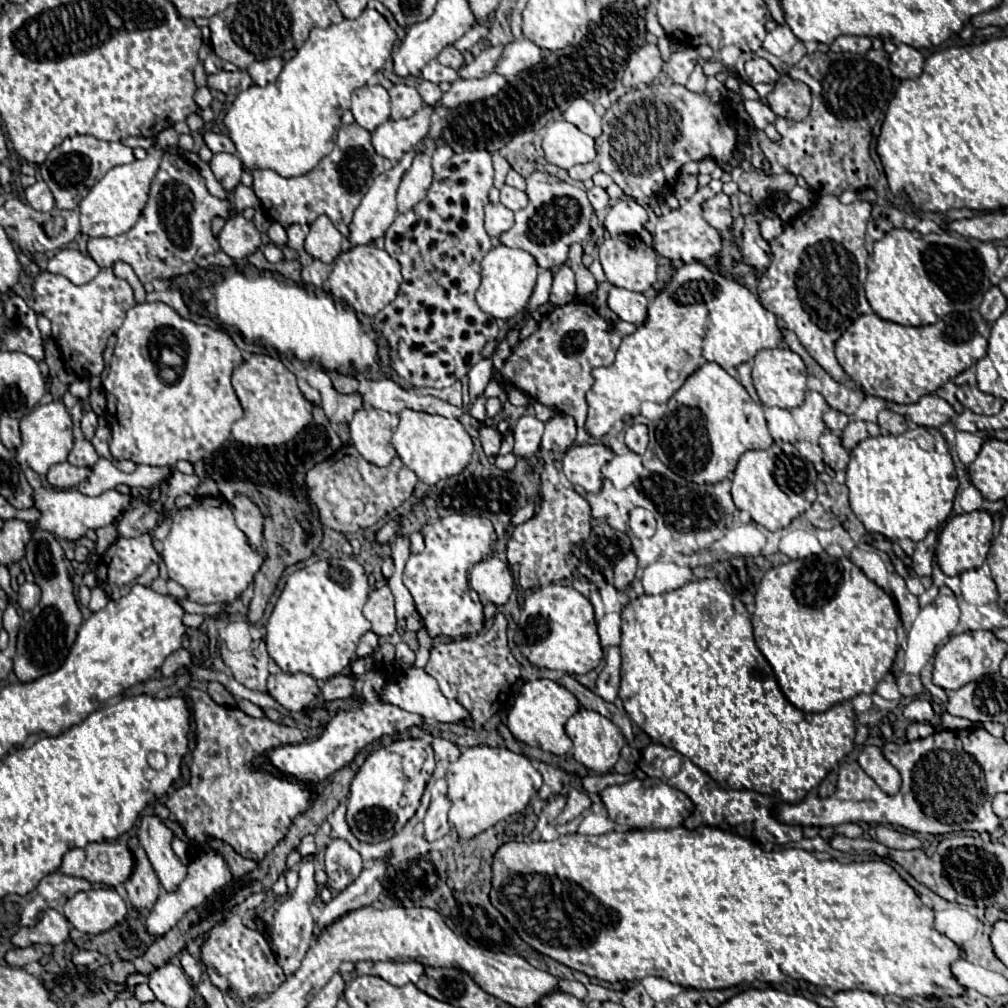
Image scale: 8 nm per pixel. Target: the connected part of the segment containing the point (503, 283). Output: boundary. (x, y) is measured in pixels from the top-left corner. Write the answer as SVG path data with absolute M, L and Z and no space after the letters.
M502 244L492 248L482 260L482 284L476 292L478 306L494 318L500 318L500 320L514 318L526 308L536 286L536 274L538 274L538 264L532 254L520 248L508 248Z

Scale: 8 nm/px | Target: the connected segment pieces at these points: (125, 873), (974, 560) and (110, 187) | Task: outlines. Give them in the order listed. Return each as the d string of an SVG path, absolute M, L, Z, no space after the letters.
M106 840L70 850L60 866L68 876L108 886L124 884L134 872L134 854L124 842Z
M976 510L970 514L950 518L948 524L942 528L936 546L936 560L940 570L946 576L958 576L970 568L980 568L986 560L990 540L992 540L992 516L986 510Z
M173 127L166 128L156 136L156 146L148 150L148 156L144 160L134 160L132 164L116 166L108 170L108 174L90 190L90 194L80 202L80 224L82 234L86 236L118 236L128 232L136 220L140 218L140 212L144 210L150 194L152 180L158 172L160 158L164 150L160 146L176 146L179 135Z

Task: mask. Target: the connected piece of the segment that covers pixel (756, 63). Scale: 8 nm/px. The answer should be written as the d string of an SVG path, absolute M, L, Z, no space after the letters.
M754 56L752 60L746 62L746 76L750 78L750 82L766 82L772 84L778 80L778 72L772 68L772 64L764 58Z

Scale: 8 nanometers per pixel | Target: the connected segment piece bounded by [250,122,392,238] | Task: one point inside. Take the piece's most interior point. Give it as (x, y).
(335, 187)

